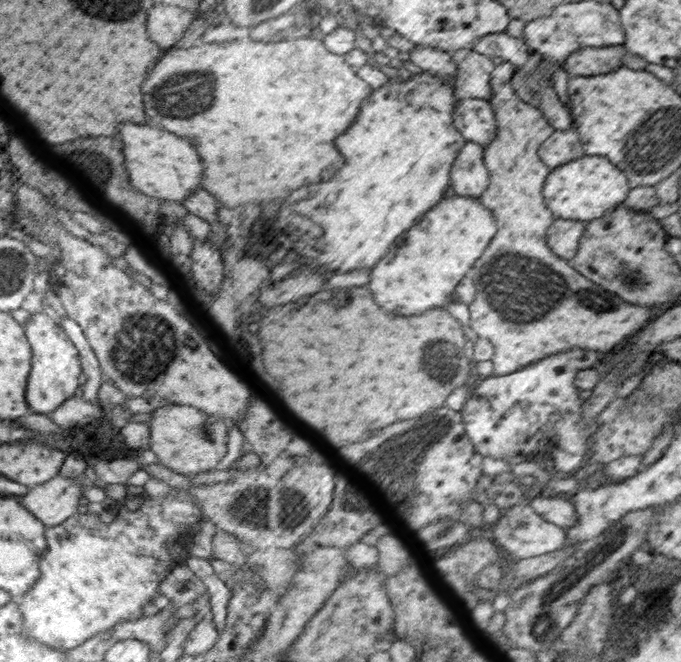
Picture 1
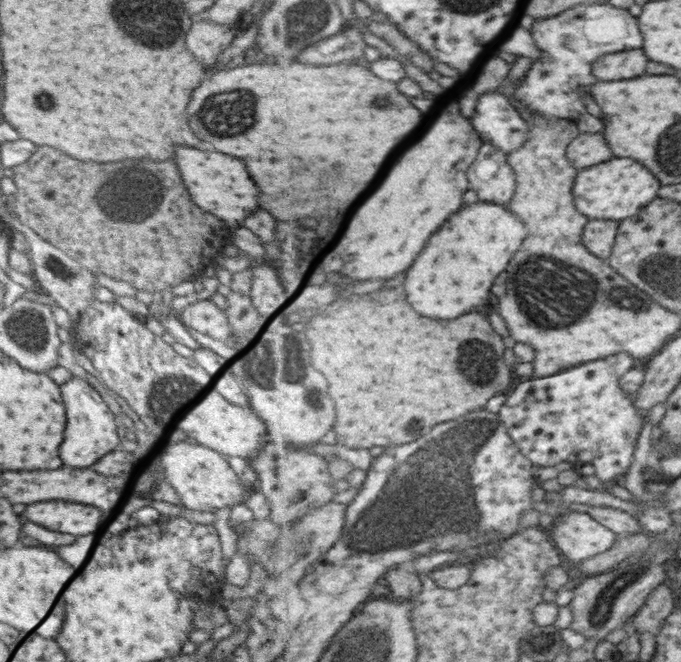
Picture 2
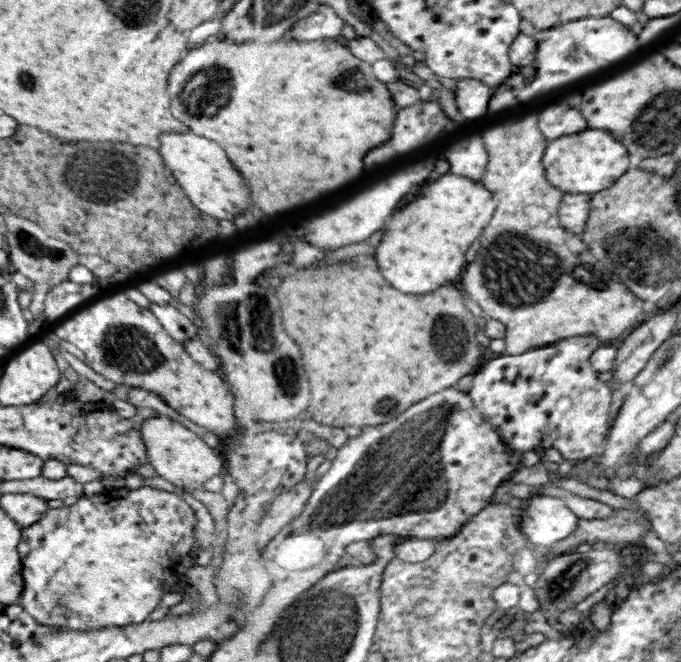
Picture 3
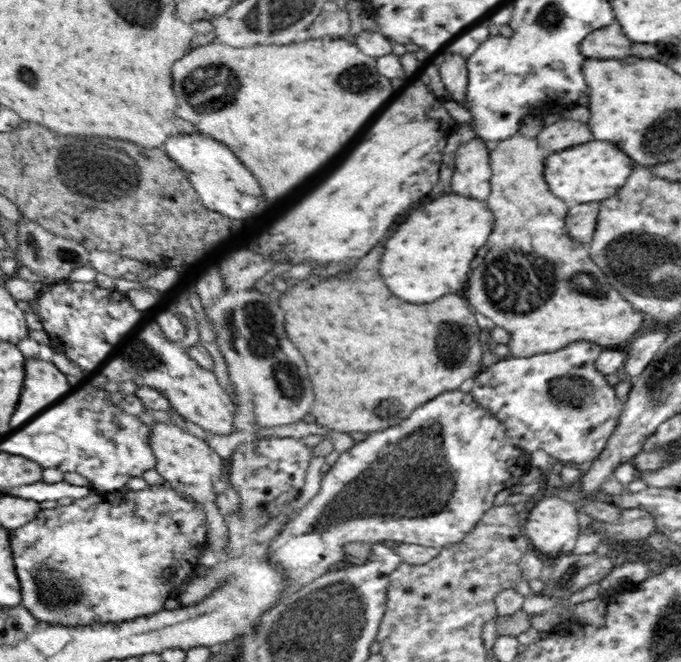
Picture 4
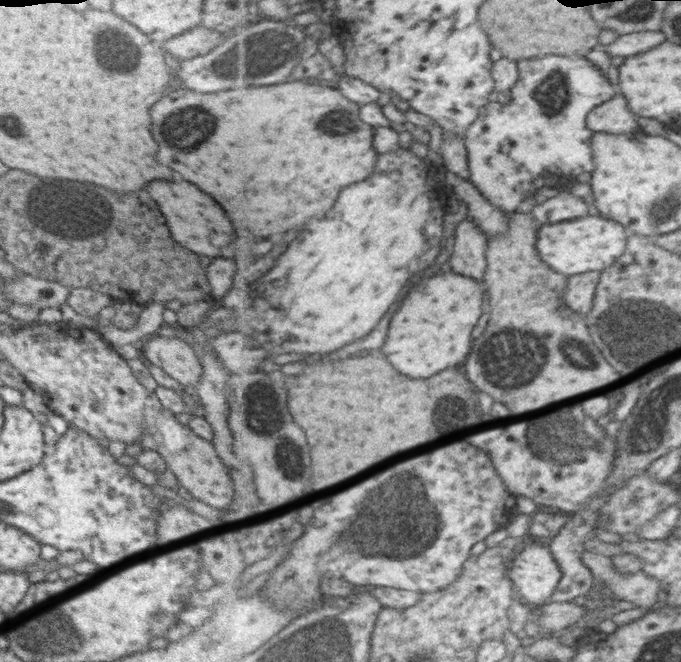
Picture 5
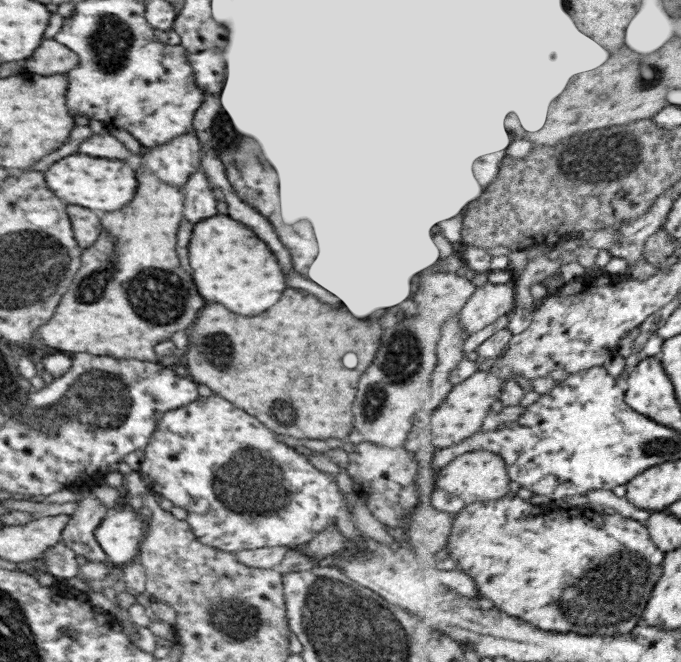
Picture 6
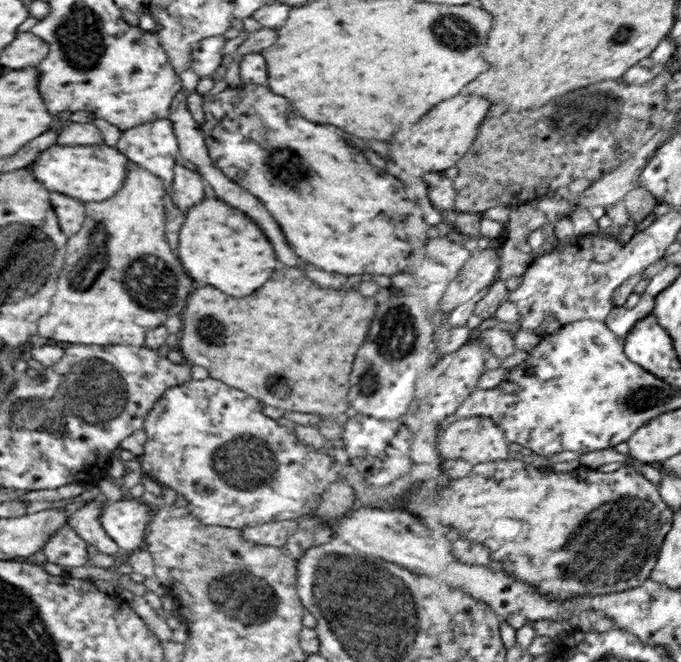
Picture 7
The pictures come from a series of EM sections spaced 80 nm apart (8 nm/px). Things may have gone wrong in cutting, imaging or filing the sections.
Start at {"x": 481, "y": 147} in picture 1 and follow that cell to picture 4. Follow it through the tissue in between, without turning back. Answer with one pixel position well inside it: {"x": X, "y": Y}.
{"x": 473, "y": 176}

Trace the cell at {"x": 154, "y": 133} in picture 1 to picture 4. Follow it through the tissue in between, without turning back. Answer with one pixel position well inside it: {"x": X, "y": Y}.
{"x": 222, "y": 185}

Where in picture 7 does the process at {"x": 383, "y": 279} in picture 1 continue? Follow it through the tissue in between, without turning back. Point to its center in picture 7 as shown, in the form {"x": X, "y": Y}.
{"x": 217, "y": 244}

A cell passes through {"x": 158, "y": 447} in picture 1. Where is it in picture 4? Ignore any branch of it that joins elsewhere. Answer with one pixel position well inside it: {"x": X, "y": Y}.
{"x": 184, "y": 462}

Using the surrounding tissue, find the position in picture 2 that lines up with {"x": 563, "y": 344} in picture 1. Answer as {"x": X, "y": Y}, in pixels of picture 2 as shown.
{"x": 601, "y": 346}

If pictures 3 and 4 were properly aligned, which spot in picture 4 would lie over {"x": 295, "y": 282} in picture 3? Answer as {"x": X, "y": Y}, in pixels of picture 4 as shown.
{"x": 293, "y": 289}

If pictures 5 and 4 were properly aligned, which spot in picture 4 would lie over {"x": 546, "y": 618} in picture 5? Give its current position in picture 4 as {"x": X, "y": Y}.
{"x": 565, "y": 572}

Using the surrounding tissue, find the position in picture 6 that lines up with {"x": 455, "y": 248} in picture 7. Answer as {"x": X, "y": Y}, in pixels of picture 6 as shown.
{"x": 465, "y": 283}

